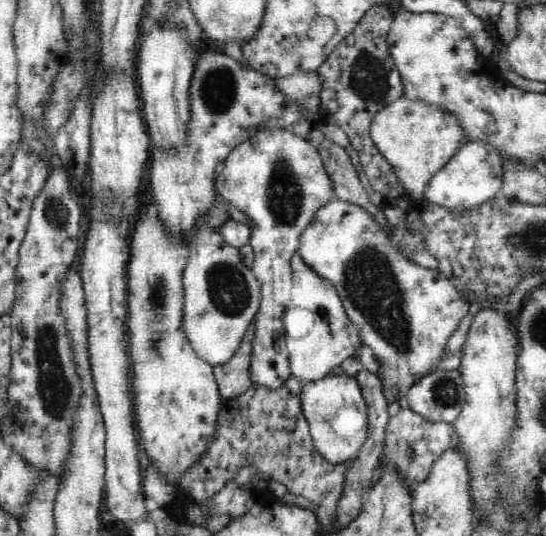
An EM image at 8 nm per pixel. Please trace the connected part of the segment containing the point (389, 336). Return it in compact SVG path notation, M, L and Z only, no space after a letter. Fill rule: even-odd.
M338 197L330 199L324 206L316 211L314 218L310 225L308 225L300 234L298 254L304 259L304 262L310 266L313 271L316 271L322 278L329 281L332 286L338 291L339 297L342 299L343 307L346 314L350 319L350 322L354 323L354 326L360 331L360 339L363 346L370 347L374 351L374 357L378 363L382 363L382 370L378 372L377 377L381 380L382 388L384 389L384 395L388 400L388 405L395 409L400 409L405 405L406 396L411 386L414 386L421 378L426 377L433 373L433 371L439 366L442 361L447 341L456 333L458 326L464 316L468 314L468 307L470 303L464 299L462 294L458 292L456 285L448 280L439 270L424 269L418 264L414 263L402 255L396 246L394 241L390 240L390 235L386 231L380 229L378 222L374 220L374 217L364 209L362 206L355 205L352 202L346 202Z

